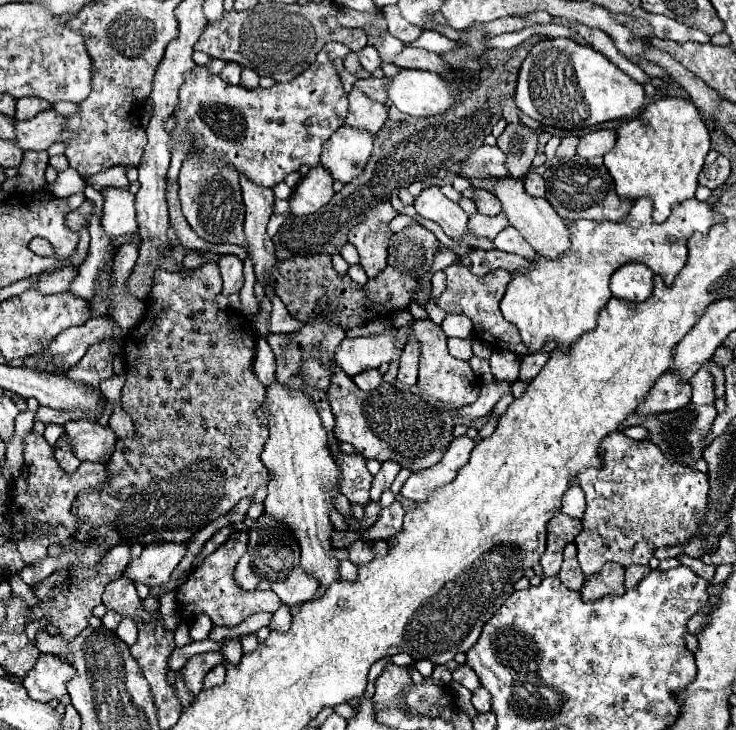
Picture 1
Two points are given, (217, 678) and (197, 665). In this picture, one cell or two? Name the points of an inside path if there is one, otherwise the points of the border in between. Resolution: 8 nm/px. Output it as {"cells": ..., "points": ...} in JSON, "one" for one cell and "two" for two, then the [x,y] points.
{"cells":"two","points":[[203,689],[203,681],[206,677],[206,674],[208,674],[208,672],[210,672],[212,668],[218,666],[218,664],[225,663]]}

